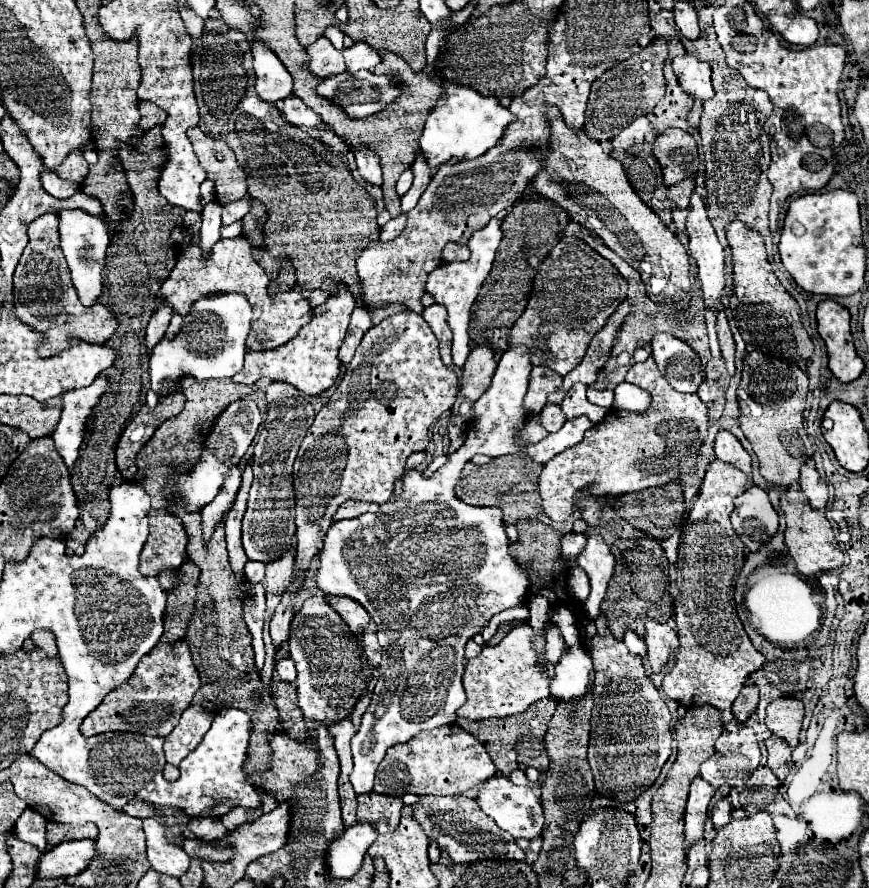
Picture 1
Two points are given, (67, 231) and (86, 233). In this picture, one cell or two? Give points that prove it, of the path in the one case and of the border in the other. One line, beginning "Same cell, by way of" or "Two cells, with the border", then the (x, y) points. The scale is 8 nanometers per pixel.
Same cell, by way of (77, 229)

